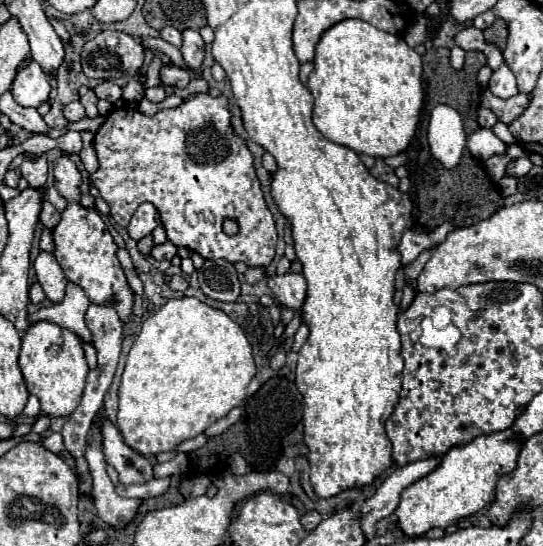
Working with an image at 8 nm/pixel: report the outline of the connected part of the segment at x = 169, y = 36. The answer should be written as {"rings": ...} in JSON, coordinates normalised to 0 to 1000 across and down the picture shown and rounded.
{"rings":[[[308,48],[308,51],[300,51],[300,55],[293,55],[297,59],[297,70],[300,73],[308,73],[308,77],[315,77],[319,84],[333,84],[333,59],[326,55],[326,51],[319,51],[319,48]]]}

